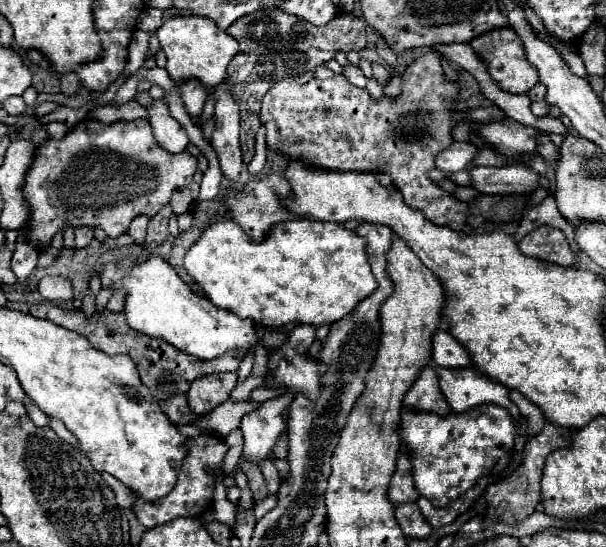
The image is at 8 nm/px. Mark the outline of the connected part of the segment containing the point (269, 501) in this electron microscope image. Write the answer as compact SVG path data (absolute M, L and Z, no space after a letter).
M278 493L268 494L261 503L255 505L256 509L259 509L259 514L256 514L257 520L260 520L265 515L265 513L275 507L275 505L277 504L277 495Z

